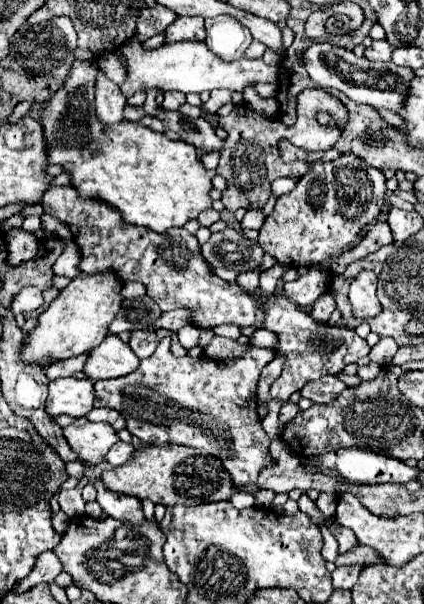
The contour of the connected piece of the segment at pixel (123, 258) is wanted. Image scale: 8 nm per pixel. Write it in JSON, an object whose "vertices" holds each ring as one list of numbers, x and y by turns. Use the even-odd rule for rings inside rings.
{"vertices":[[72,185,54,189,50,187,50,191,46,191,42,197,42,207,44,213,60,219,70,227,82,253,80,271,98,273,112,267,124,281,144,283,148,297,152,297,162,307,162,311,172,311,176,307,192,309,196,327,212,329,222,323,236,323,240,327,252,325,278,333,278,353,286,355,286,365,282,375,270,385,270,397,286,401,306,383,330,373,336,375,348,363,356,363,370,353,368,343,358,337,354,329,314,323,310,313,300,311,286,297,264,295,262,291,250,295,244,293,236,283,226,283,212,275,200,255,198,239,186,229,178,227,158,235,148,227,134,227,126,223,116,209,102,203,100,199,82,199,72,191,76,191]]}

